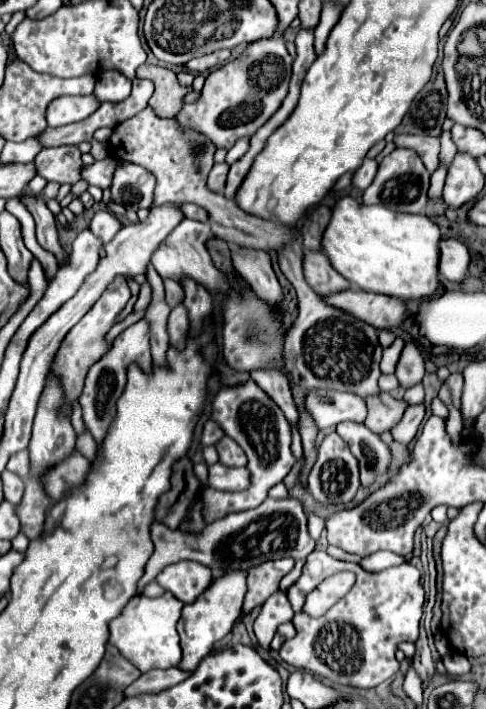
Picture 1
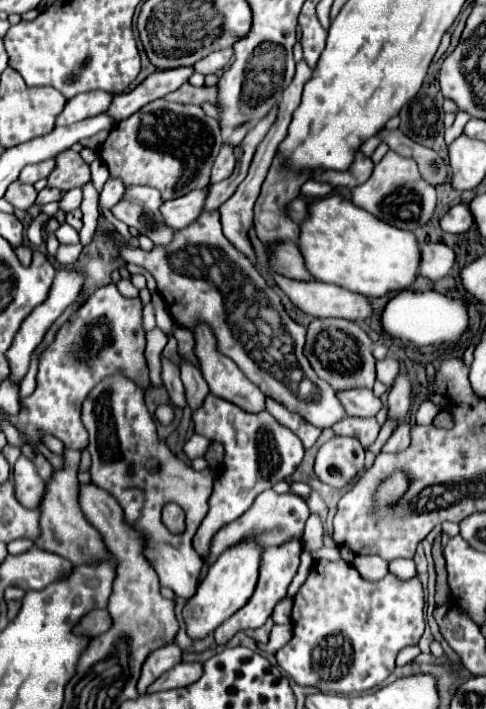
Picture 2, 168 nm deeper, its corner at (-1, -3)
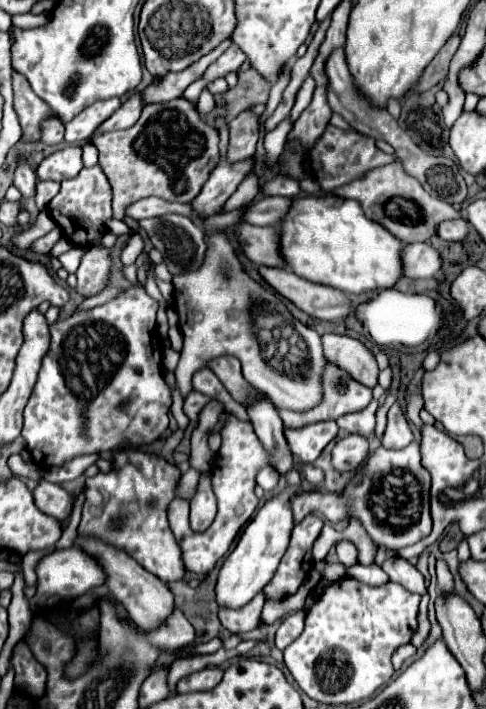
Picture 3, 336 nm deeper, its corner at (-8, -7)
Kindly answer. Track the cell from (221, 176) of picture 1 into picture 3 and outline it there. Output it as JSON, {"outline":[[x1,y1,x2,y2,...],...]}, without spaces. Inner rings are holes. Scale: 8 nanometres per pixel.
{"outline":[[248,106,230,122,230,146,226,158,228,162,240,162,256,152,256,142,260,136,258,118,260,116,252,112,252,106]]}

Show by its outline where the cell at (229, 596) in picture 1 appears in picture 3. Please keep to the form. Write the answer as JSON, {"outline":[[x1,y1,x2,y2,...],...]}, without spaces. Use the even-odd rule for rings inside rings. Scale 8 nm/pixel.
{"outline":[[288,486,278,494,272,494,254,514,254,518,248,522,244,528,236,548,232,554,224,560,220,574,218,574,218,584,216,584,216,600,218,606,228,606,228,608,240,608,248,604,264,586,272,580,286,548,290,542,290,534,294,528,294,516,290,508,290,498,298,494,298,486]]}

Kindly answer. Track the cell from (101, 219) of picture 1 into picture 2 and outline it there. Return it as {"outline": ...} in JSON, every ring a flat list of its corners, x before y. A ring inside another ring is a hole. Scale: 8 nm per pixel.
{"outline":[[219,212,201,214,187,228,175,232,169,244,155,246,149,252,125,244,115,232,103,232,103,238,125,262,145,268,157,280,157,290,179,326,193,328,197,320,207,322,217,338,219,352,229,356,265,396,289,406,289,410,321,430,331,428,347,416,337,392,333,392,327,382,321,382,303,358,305,328,287,316,281,298,267,286,253,262,237,252,223,236],[303,380,313,384,313,392,307,400,299,392]]}

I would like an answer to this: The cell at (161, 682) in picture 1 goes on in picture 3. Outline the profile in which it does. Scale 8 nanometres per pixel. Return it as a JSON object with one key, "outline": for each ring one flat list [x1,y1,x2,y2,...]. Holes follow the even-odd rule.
{"outline":[[210,666,210,668,204,668,200,672,194,672,186,678,182,678,178,682,178,692,196,692,196,690,212,690,214,686,220,684,224,676,224,668,218,668,218,666]]}

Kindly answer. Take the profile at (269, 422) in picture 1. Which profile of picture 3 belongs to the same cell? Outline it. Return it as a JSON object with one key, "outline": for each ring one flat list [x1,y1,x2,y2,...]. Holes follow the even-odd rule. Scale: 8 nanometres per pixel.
{"outline":[[228,416,228,422,220,434,222,434,222,446,214,460,216,468,212,470,212,490,216,494,216,504,218,504,216,520,212,522,212,526,204,532,194,532,189,524,189,504,185,500,174,498,172,504,168,506,168,522,182,550,184,568,188,572,202,574,202,576,206,576,216,566,216,562,228,552,238,530,254,514,258,506,258,498,254,494,256,472,268,466,268,454,264,454,264,448,260,446,260,440,254,434,252,424,242,422,234,416]]}

